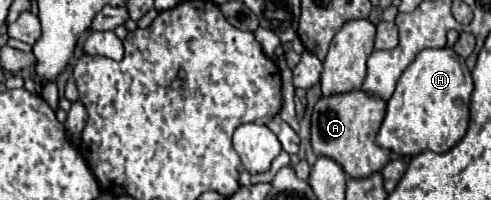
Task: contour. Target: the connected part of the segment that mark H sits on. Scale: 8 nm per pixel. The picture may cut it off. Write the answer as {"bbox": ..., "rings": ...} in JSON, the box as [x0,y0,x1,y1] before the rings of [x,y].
{"bbox":[377,47,473,155],"rings":[[[451,47],[423,49],[397,81],[397,89],[387,101],[387,115],[377,133],[377,145],[399,155],[421,151],[445,153],[457,145],[469,125],[469,97],[473,93],[471,71],[465,59]]]}

